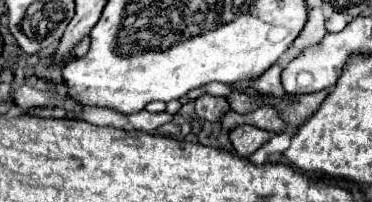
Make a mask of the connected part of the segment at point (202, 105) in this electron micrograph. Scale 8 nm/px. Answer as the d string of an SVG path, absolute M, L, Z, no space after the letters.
M202 95L196 101L196 115L198 119L208 119L208 121L220 121L222 113L230 111L230 105L226 97L212 97L212 95Z

